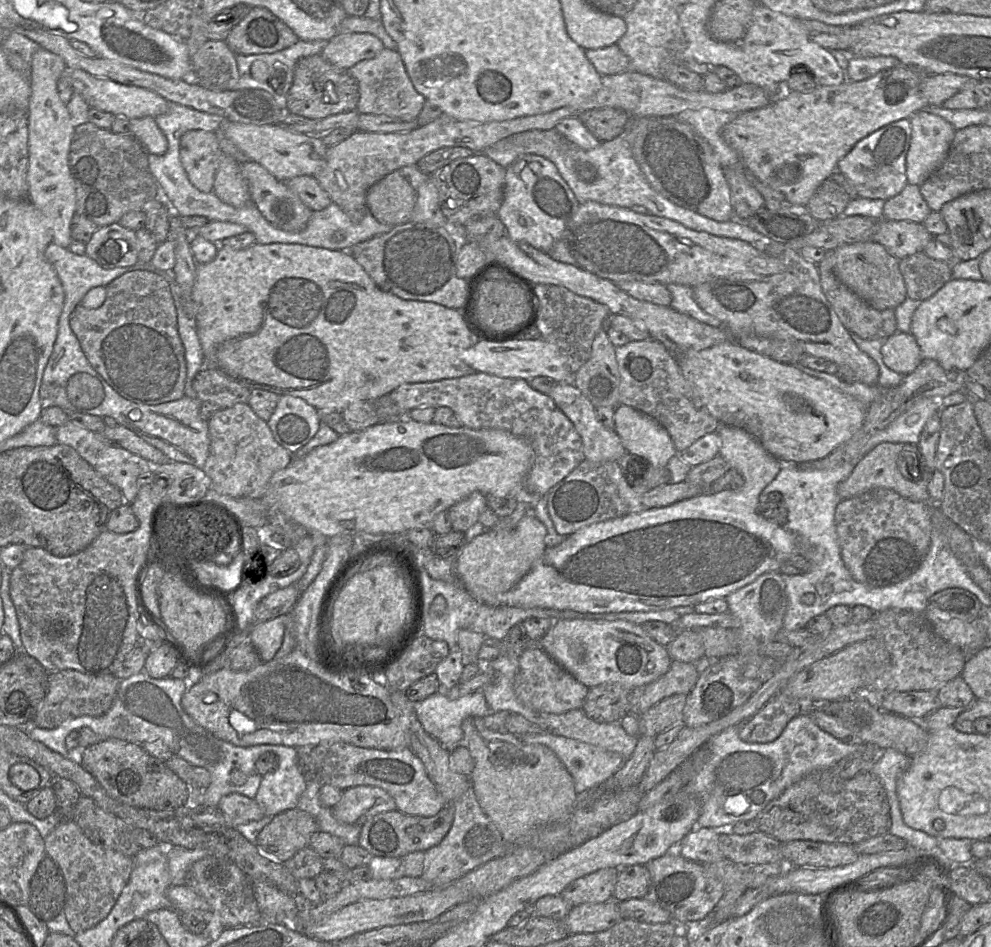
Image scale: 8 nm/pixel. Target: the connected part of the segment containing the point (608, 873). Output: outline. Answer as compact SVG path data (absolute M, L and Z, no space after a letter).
M603 868L570 883L561 897L576 906L583 903L603 903L611 900L619 869Z

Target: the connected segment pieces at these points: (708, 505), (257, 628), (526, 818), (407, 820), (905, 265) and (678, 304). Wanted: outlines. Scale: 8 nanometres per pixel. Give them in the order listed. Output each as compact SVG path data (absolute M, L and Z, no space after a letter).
M721 426L718 433L719 455L743 477L741 489L702 493L668 506L630 513L581 528L560 544L546 548L532 569L514 587L498 594L498 606L599 614L660 611L725 599L764 573L780 572L781 562L786 557L800 555L799 540L785 525L765 519L758 507L762 491L778 475L783 463L743 429Z
M278 616L249 627L249 640L262 662L268 662L274 658L282 645L284 631L284 616Z
M466 717L462 722L462 730L464 745L474 761L470 774L471 786L480 807L509 846L519 846L536 827L558 821L571 812L577 797L574 781L552 750L542 744L526 743L520 736L506 730L489 730L483 724L483 717Z
M447 804L436 815L430 817L404 814L397 809L379 813L361 825L357 845L373 856L380 857L402 858L411 852L425 852L443 840L452 826L453 819L454 812L451 804Z
M924 251L900 261L907 297L917 302L931 298L952 280L952 263L930 258Z
M675 283L667 284L666 287L672 296L671 308L709 326L723 327L723 323L719 319L705 312L697 304L692 287Z

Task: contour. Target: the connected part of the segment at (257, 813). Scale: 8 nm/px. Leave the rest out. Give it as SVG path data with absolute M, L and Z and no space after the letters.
M230 793L221 798L219 809L226 818L227 824L237 827L250 821L262 819L265 814L254 798L239 793Z

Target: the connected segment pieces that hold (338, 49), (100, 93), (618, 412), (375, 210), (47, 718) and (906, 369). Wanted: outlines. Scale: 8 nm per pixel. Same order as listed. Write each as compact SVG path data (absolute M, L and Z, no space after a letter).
M340 32L332 37L321 55L330 63L348 69L357 62L375 57L385 48L375 35L366 32Z
M66 67L62 75L68 75L71 78L75 93L79 93L90 108L109 112L115 116L122 116L129 120L147 116L156 118L166 113L170 106L165 98L152 90L99 78L81 69L68 69Z
M630 406L615 408L614 431L626 451L640 456L658 468L666 467L677 450L666 428L656 419Z
M399 170L373 184L366 195L369 212L379 222L394 226L411 220L415 203L416 190Z
M76 670L50 672L46 695L38 706L32 724L39 728L53 729L64 721L80 716L102 716L115 699L119 682L112 674L87 675Z
M896 332L881 348L883 362L891 370L908 375L922 362L920 348L910 333Z

